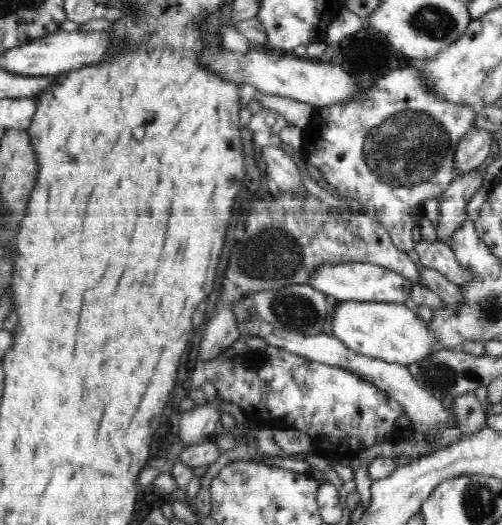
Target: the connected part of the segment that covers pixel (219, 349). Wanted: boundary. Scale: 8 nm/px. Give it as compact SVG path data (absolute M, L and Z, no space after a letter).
M308 193L307 198L295 196L295 194L281 194L275 197L271 194L260 194L260 199L253 202L253 209L250 209L245 237L239 245L235 245L229 253L229 265L225 271L222 281L221 294L217 299L215 311L211 319L206 323L203 337L200 341L197 362L210 362L216 359L223 351L226 351L240 337L238 322L232 312L232 305L239 300L249 297L251 292L267 290L270 288L285 287L288 284L307 284L308 277L317 265L331 263L347 264L352 261L359 263L374 263L374 265L396 271L404 276L409 282L421 284L422 275L419 274L419 267L410 259L408 253L399 250L393 245L391 236L383 226L376 223L371 215L367 213L353 214L351 211L340 209L337 214L330 212L329 206L321 202L317 197Z

